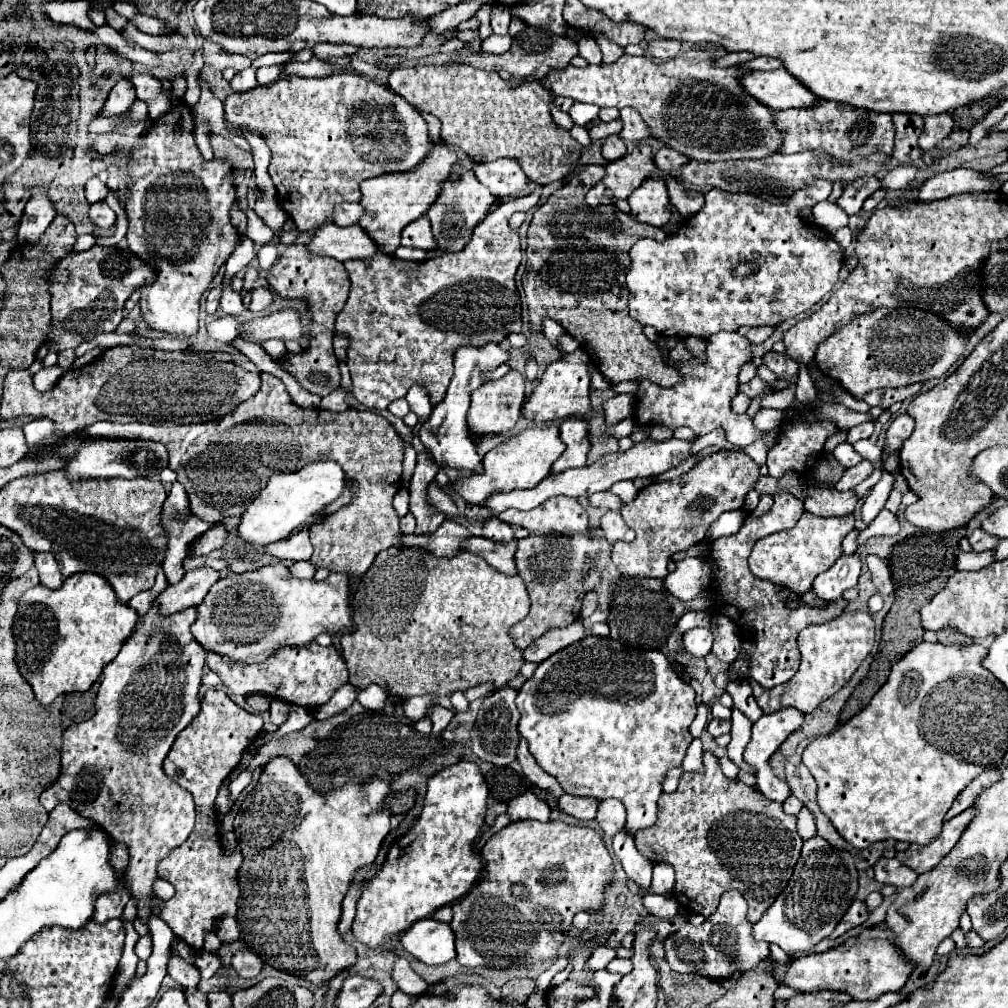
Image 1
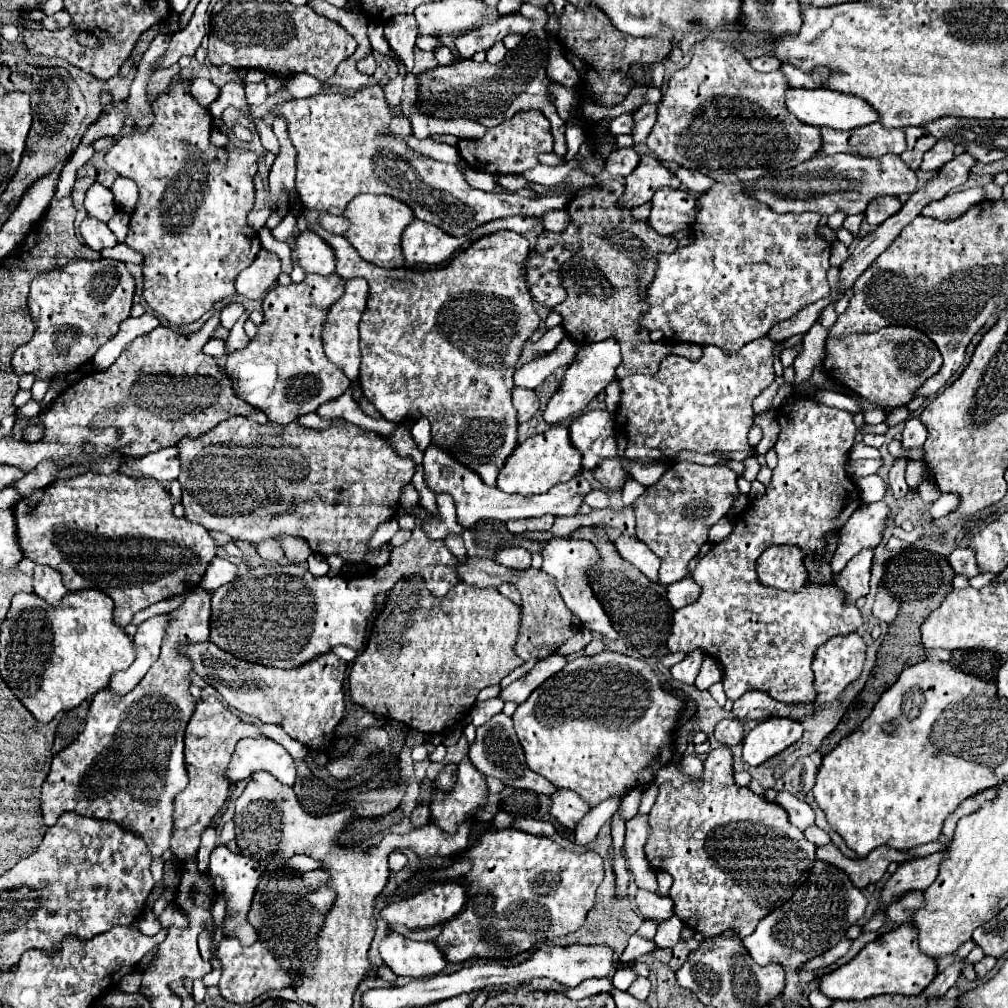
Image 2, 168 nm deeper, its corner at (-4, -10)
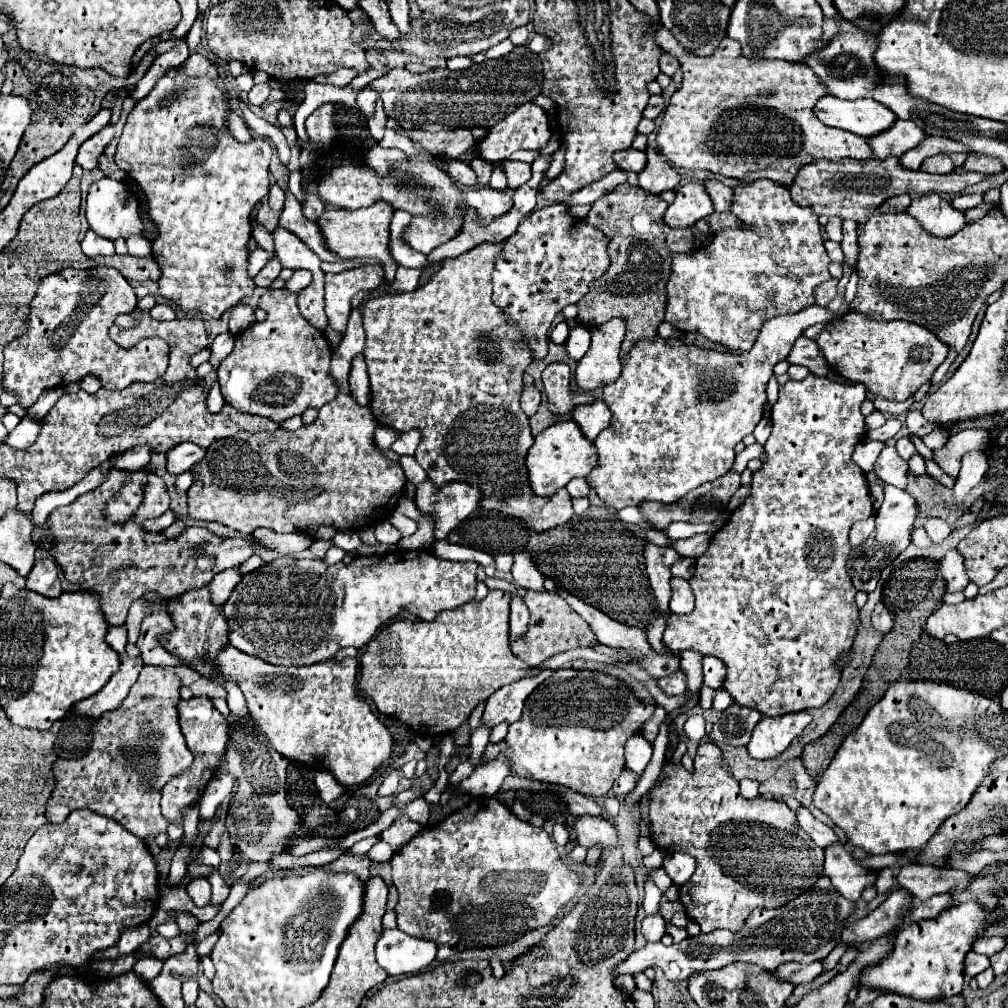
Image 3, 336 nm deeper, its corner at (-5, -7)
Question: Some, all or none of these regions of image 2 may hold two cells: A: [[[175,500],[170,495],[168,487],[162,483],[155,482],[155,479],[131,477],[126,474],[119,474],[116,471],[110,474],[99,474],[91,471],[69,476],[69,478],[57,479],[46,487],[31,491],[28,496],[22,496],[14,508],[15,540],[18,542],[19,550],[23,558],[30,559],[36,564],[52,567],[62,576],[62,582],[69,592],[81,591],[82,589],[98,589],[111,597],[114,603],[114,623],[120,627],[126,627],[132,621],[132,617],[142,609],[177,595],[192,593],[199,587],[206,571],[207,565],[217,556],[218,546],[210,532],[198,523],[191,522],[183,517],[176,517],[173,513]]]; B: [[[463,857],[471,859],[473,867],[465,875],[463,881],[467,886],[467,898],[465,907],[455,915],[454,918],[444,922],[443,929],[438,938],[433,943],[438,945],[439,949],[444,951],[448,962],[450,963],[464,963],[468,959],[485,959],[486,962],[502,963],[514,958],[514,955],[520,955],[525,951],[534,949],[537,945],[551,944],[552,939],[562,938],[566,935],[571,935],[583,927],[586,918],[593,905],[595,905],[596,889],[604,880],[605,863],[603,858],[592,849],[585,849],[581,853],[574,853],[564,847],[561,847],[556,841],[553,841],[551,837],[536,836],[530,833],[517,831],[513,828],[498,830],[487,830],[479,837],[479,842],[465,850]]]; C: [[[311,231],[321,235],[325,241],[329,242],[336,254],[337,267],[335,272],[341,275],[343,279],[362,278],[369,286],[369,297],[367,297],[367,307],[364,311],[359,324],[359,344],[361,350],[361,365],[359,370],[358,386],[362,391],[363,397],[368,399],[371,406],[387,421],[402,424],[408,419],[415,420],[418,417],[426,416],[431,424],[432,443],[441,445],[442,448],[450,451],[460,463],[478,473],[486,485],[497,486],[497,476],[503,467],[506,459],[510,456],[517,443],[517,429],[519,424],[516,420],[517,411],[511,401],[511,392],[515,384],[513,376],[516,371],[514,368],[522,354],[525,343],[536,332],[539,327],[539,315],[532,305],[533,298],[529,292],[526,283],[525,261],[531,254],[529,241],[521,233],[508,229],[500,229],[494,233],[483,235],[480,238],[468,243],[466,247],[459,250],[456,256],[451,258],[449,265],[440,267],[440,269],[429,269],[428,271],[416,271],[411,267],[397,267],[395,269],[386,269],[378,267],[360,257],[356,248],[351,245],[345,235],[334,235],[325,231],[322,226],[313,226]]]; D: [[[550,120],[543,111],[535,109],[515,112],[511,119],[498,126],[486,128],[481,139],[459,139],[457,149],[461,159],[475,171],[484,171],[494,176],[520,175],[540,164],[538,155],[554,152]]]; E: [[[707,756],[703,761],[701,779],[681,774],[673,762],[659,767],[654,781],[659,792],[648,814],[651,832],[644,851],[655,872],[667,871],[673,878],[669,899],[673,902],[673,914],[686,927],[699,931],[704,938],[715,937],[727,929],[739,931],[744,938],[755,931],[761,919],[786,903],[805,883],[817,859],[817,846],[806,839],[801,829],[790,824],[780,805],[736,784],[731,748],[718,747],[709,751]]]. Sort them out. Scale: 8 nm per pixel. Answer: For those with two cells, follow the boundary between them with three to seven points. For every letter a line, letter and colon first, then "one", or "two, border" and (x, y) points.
A: one
B: one
C: one
D: one
E: one

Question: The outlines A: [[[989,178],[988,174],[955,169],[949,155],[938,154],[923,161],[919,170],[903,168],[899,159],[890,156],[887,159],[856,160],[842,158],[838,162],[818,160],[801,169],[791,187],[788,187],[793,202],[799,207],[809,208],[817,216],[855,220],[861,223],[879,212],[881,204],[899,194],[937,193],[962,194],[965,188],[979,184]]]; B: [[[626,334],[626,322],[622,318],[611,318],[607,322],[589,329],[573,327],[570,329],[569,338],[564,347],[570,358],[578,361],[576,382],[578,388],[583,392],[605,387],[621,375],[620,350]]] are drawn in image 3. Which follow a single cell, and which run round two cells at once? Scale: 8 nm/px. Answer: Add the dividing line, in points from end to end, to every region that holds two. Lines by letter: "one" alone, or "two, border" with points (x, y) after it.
A: two, border (919, 169), (936, 174), (950, 173), (956, 169)
B: two, border (590, 329), (591, 339), (589, 346), (578, 361)

